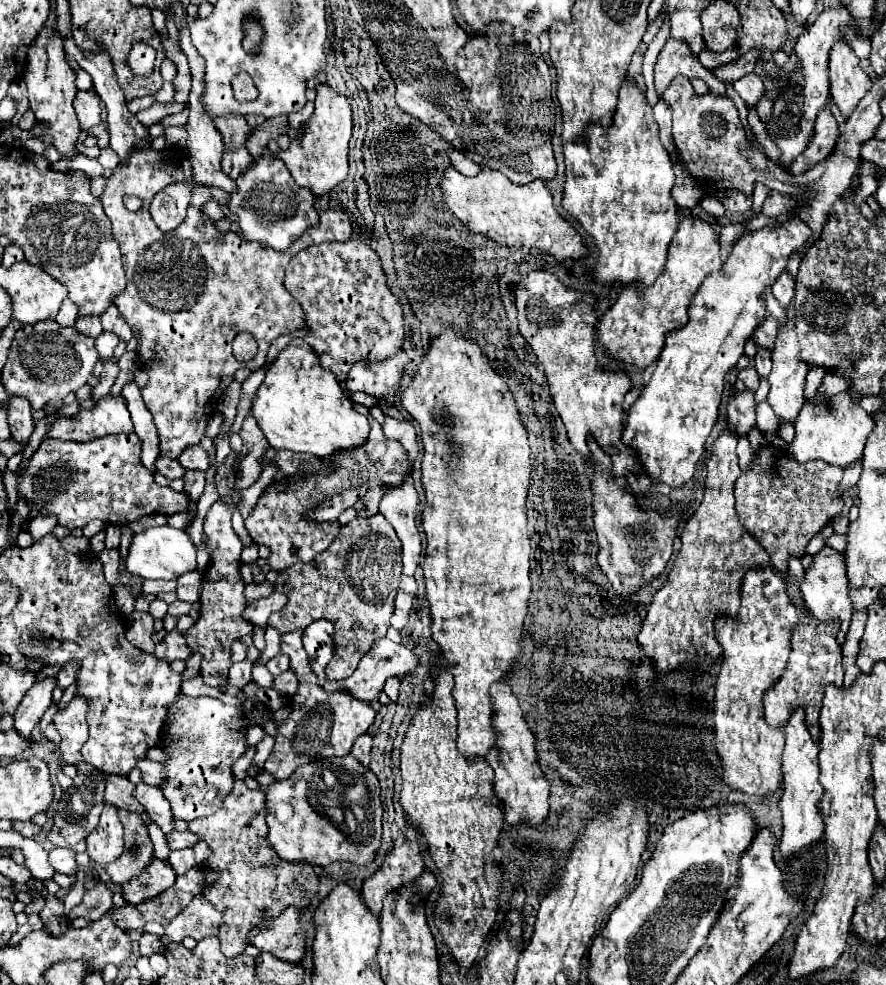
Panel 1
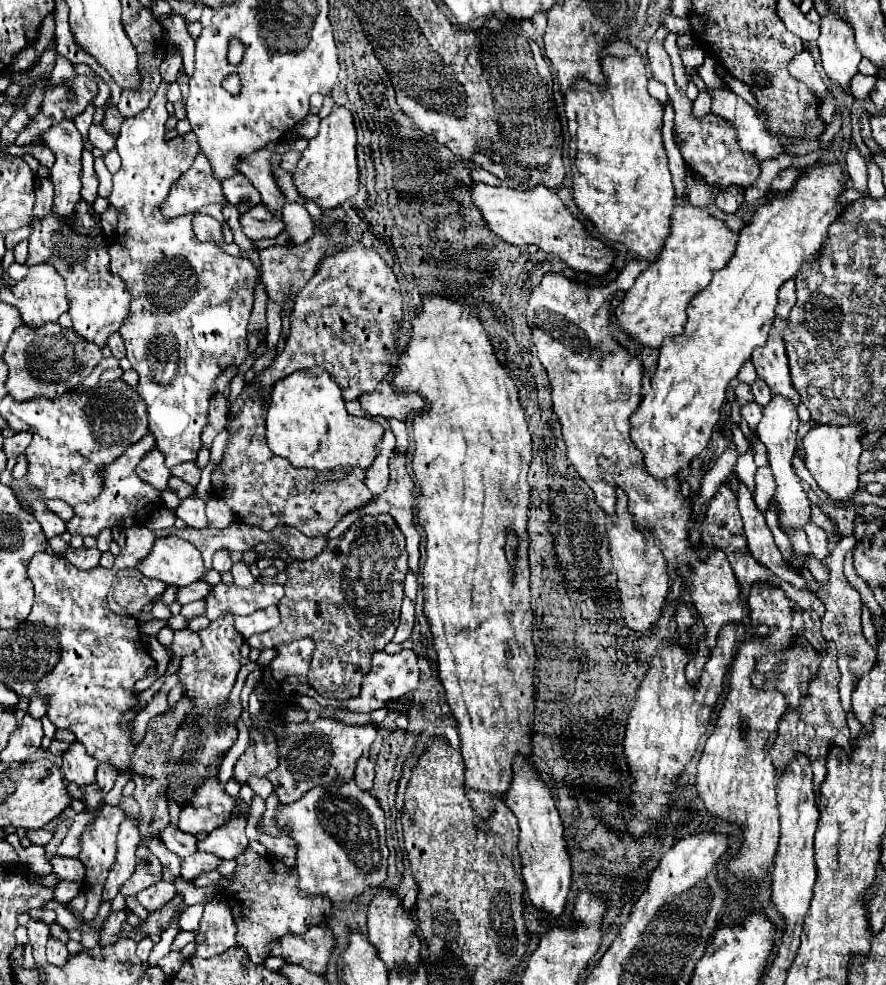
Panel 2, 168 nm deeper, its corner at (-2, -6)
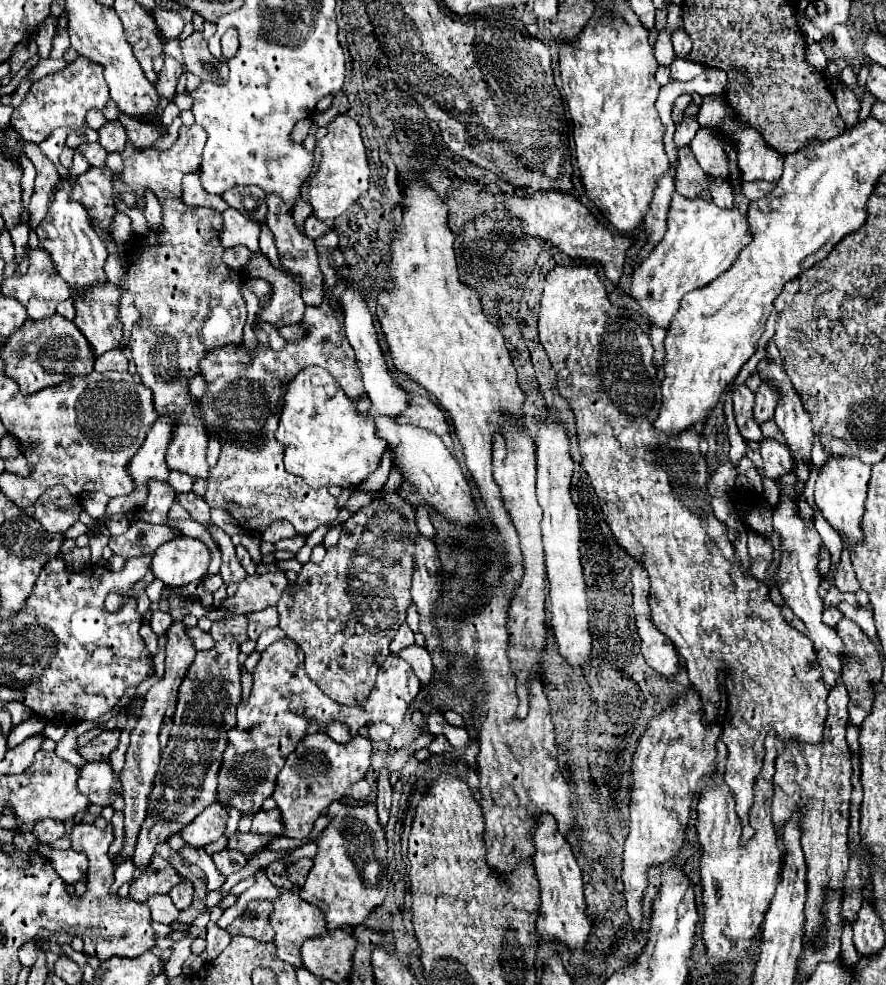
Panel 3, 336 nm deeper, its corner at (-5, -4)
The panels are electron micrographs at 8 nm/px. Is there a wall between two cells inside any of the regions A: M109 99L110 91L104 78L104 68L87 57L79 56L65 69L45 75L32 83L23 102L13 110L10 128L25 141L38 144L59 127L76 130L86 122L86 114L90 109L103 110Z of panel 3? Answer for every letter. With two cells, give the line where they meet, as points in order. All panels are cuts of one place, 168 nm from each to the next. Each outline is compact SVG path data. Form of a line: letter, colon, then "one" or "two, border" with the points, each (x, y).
A: one

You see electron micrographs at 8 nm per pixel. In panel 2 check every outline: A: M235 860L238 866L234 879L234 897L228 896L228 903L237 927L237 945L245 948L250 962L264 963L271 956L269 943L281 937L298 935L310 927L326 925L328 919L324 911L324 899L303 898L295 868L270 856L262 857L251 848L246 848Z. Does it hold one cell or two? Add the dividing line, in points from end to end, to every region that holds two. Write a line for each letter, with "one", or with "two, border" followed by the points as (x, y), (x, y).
A: one

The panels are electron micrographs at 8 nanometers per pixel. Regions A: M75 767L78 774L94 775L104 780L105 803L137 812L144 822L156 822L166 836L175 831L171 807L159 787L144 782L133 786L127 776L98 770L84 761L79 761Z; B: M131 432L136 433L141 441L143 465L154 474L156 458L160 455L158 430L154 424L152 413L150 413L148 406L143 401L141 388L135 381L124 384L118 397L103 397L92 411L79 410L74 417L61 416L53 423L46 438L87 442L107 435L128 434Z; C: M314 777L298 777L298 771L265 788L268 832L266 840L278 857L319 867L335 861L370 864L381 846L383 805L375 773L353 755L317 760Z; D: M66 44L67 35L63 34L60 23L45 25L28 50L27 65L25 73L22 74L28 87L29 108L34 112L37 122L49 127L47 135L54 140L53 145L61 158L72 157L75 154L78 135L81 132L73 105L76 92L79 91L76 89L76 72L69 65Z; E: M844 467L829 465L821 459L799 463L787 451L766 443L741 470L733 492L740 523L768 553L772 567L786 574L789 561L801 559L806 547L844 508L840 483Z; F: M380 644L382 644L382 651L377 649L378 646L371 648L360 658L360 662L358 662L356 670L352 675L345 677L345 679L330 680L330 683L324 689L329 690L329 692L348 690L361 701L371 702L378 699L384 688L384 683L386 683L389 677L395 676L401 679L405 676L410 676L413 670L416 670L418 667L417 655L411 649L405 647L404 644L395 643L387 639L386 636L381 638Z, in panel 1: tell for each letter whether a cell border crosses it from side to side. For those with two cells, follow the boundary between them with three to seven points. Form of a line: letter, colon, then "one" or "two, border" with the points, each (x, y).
A: two, border (133, 786), (131, 794), (150, 819)
B: two, border (120, 394), (129, 412), (133, 431)
C: one
D: one
E: one
F: one

